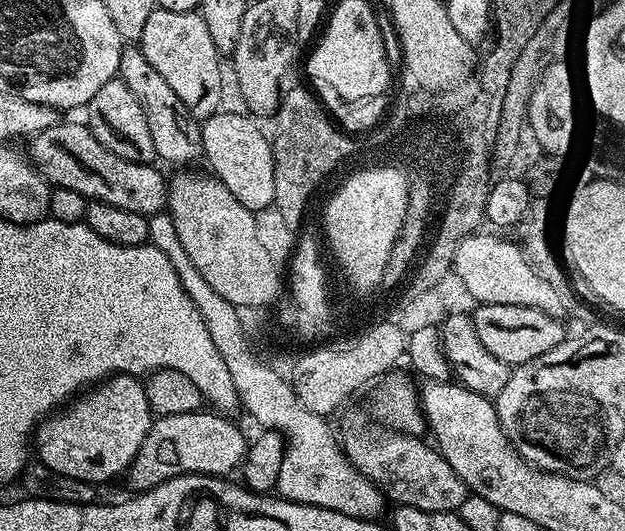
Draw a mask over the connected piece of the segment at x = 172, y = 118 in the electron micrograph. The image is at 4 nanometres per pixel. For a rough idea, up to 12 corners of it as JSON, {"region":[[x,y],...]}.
{"region":[[124,46],[118,78],[145,109],[155,154],[204,158],[203,129],[145,61]]}

